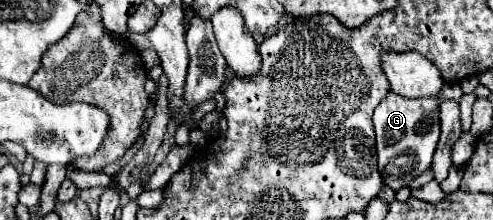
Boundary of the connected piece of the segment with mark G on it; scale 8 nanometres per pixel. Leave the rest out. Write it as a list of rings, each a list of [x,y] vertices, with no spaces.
[[[446,83],[436,97],[406,99],[390,91],[386,99],[378,103],[378,107],[374,109],[372,121],[374,121],[374,131],[376,131],[378,169],[384,179],[384,185],[398,191],[430,167],[438,137],[440,137],[440,119],[438,119],[440,103],[446,99],[460,101],[462,95],[464,93],[458,83]]]

